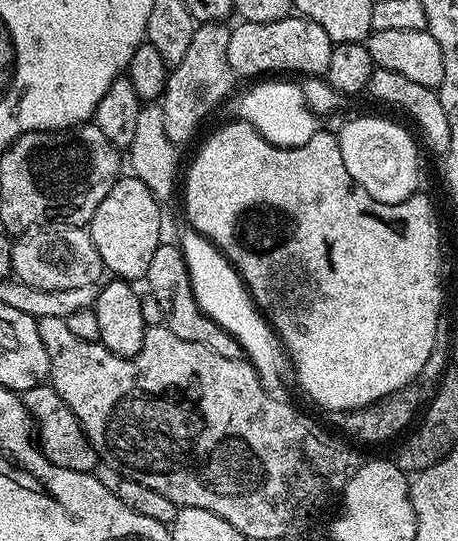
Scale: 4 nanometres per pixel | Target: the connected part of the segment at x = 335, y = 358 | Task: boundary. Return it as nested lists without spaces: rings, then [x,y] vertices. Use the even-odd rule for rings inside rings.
[[[234,119],[227,125],[222,125],[202,146],[198,149],[198,154],[194,157],[194,162],[190,165],[190,170],[185,170],[184,185],[186,181],[186,217],[189,224],[192,226],[195,233],[201,233],[202,236],[208,238],[211,243],[218,247],[218,250],[230,260],[231,265],[237,271],[242,282],[250,291],[250,298],[253,299],[254,304],[258,306],[263,317],[270,322],[270,328],[278,335],[278,340],[282,342],[282,348],[286,350],[286,356],[292,369],[298,372],[298,381],[302,384],[302,389],[315,401],[318,405],[323,405],[326,411],[333,411],[336,409],[359,409],[365,405],[370,405],[374,401],[380,400],[382,397],[387,397],[390,393],[397,393],[400,389],[405,389],[422,373],[422,368],[430,361],[430,356],[434,353],[434,340],[438,337],[438,316],[442,313],[442,229],[438,226],[438,213],[434,210],[434,205],[423,194],[424,192],[418,191],[414,196],[404,199],[403,202],[396,203],[395,205],[385,205],[378,202],[374,198],[370,198],[367,191],[362,186],[358,186],[349,175],[348,170],[344,167],[343,156],[340,153],[340,143],[337,136],[333,132],[325,133],[325,131],[316,132],[312,135],[312,139],[303,146],[292,146],[286,148],[284,146],[273,145],[268,139],[261,136],[257,130],[249,124],[249,122]]]

